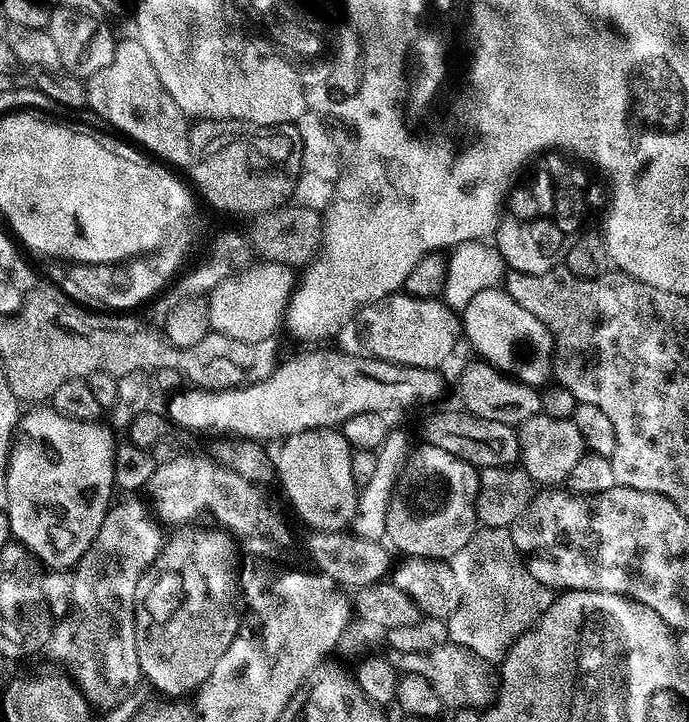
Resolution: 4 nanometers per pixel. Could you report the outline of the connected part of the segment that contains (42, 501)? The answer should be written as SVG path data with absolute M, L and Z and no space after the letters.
M51 406L29 407L17 422L8 455L6 511L13 537L31 550L41 565L72 570L82 554L90 550L114 500L114 458L118 440L112 435L113 429L107 423L75 420Z

